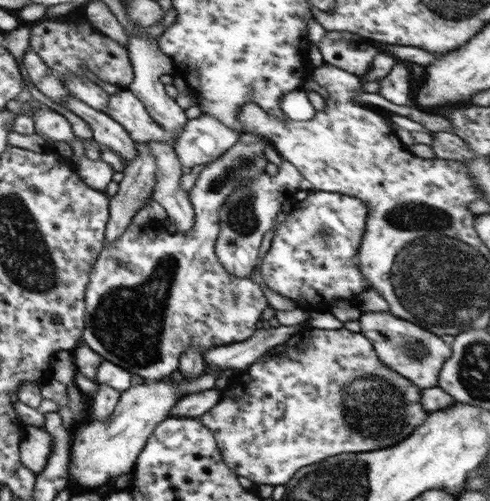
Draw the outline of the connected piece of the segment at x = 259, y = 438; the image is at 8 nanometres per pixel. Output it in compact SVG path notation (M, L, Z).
M304 327L290 336L290 339L283 343L269 349L266 354L255 361L247 369L240 370L238 375L244 375L242 377L242 387L238 387L236 392L238 395L250 395L250 407L248 409L232 409L232 403L228 401L228 398L234 394L232 388L229 389L229 393L226 390L223 391L223 398L216 405L199 416L197 419L203 421L204 425L207 425L208 429L211 429L212 433L215 433L215 439L218 441L220 450L222 450L222 456L227 466L232 471L236 472L242 477L247 477L254 483L254 485L284 485L292 479L296 473L300 473L307 465L314 465L320 463L323 459L345 454L356 453L365 451L374 451L377 449L384 449L392 447L398 442L404 441L404 439L412 435L412 431L416 431L416 427L420 427L426 419L428 419L428 411L424 411L424 408L420 406L420 397L422 397L422 391L424 389L414 386L410 379L404 378L396 371L384 366L378 354L376 354L372 343L364 337L360 332L348 331L348 329L342 327L341 329L316 329L314 327Z

